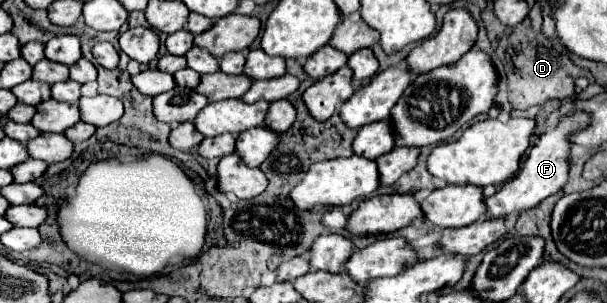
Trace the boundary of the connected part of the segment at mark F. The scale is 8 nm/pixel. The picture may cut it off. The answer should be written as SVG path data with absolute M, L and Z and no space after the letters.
M560 118L558 126L550 132L540 136L538 144L530 150L524 166L512 176L512 180L506 180L500 190L496 190L494 196L486 198L486 214L488 218L506 218L514 212L524 212L530 208L536 208L544 198L556 194L568 180L568 154L570 154L570 142L568 142L568 130L576 130L576 126L580 126L580 122L584 122L584 118Z

